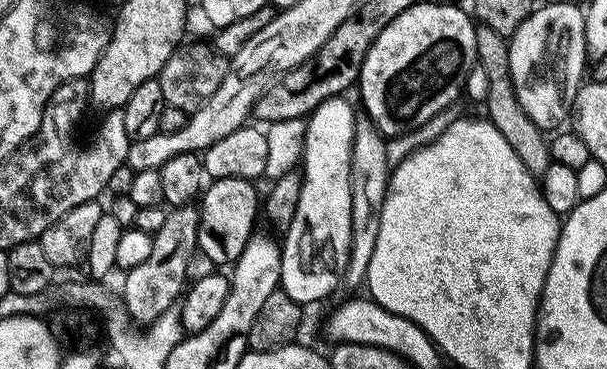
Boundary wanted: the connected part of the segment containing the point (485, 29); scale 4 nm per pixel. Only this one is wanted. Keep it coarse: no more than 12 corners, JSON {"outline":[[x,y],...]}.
{"outline":[[479,24],[476,64],[488,75],[485,116],[540,175],[548,137],[516,99],[510,42]]}

